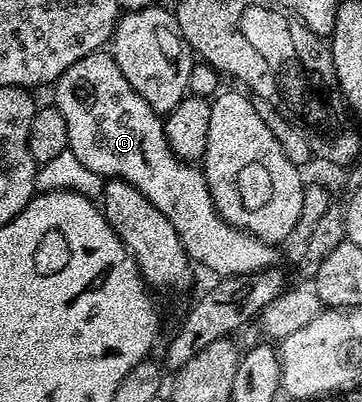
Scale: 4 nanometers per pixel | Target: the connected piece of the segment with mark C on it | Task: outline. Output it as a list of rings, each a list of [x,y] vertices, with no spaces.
[[[107,49],[95,50],[90,56],[82,56],[78,64],[70,64],[66,72],[54,83],[56,98],[54,104],[66,116],[66,132],[68,133],[68,148],[90,168],[90,172],[98,172],[107,180],[121,178],[130,183],[170,224],[174,224],[174,232],[178,232],[178,240],[182,240],[182,248],[189,259],[197,267],[205,266],[213,270],[216,276],[229,278],[239,274],[259,274],[267,272],[277,265],[277,247],[270,242],[263,242],[258,236],[247,234],[236,226],[230,226],[224,217],[216,210],[214,200],[210,196],[210,188],[206,184],[206,176],[199,165],[185,162],[183,158],[174,156],[170,144],[166,140],[164,118],[138,96],[134,88],[130,88],[130,80],[122,76],[122,68],[114,61]]]

